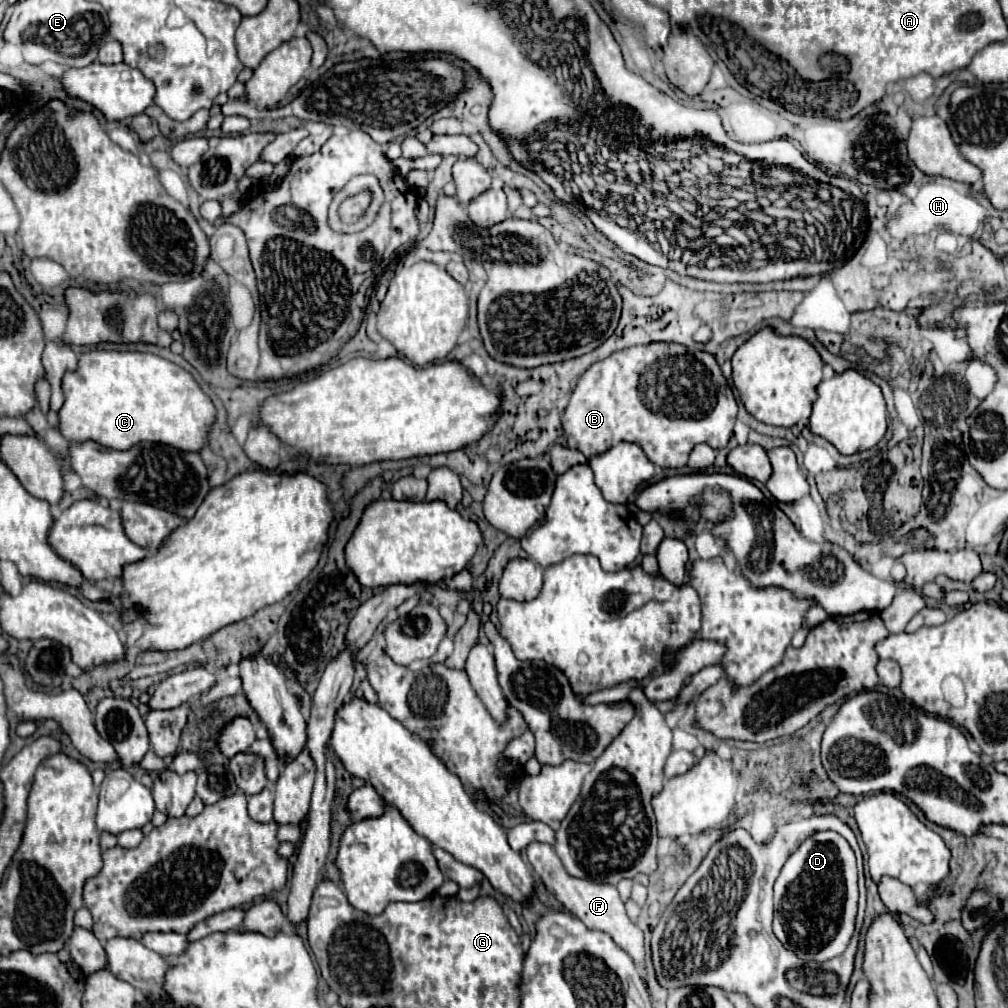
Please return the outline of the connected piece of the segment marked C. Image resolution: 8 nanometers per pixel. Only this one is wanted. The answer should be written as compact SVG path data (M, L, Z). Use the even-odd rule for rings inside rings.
M107 349L87 351L79 357L77 369L67 371L63 375L61 389L65 393L65 403L57 411L59 431L71 443L81 443L83 439L95 439L103 447L127 449L131 447L131 443L155 441L155 443L167 443L181 451L199 451L207 443L209 425L215 421L215 407L211 399L199 389L195 379L179 365L161 359L153 353L139 353L139 351L123 353Z

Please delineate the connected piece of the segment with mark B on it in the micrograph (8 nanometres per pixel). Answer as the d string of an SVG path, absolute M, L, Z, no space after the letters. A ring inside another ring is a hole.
M649 343L649 345L635 345L635 347L627 347L621 351L615 351L611 357L595 363L591 369L587 369L581 377L579 383L571 395L569 405L563 411L561 423L563 423L563 431L567 437L567 445L569 449L577 449L581 451L585 457L591 457L595 453L603 453L609 447L621 443L621 441L629 441L629 443L637 443L643 453L647 455L647 459L659 467L683 467L689 459L689 453L695 445L699 443L707 443L713 449L723 449L727 447L731 435L733 435L733 425L735 425L735 417L737 417L737 401L733 397L733 391L729 389L715 357L707 351L699 351L699 349L689 349L677 343ZM641 379L699 379L699 413L697 413L697 399L685 395L677 395L681 397L677 403L681 403L681 409L689 409L689 419L677 419L677 417L665 417L659 413L651 413L645 407L643 401L643 389L641 389Z

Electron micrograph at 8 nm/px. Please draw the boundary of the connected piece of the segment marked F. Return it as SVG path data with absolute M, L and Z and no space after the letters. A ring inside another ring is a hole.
M533 841L527 845L525 849L529 863L533 865L535 873L541 877L541 881L545 883L545 887L557 897L557 901L569 911L573 913L577 919L581 919L589 929L601 929L607 935L611 935L615 939L615 943L619 943L619 947L623 947L623 951L627 951L631 955L631 959L635 961L635 965L643 965L643 957L645 957L645 947L643 947L643 931L639 931L639 927L627 917L623 901L617 893L617 889L609 883L595 883L591 879L579 879L573 877L565 871L561 859L557 857L555 849L547 843L539 843Z

